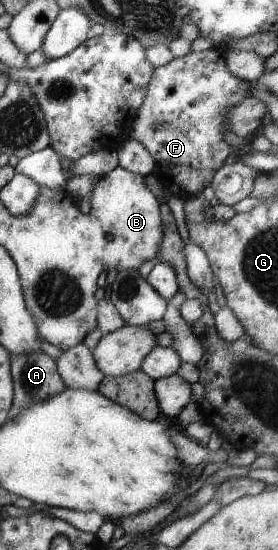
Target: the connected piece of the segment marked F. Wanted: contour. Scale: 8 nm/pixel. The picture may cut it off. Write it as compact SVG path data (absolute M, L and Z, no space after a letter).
M210 48L174 58L168 65L155 68L145 101L138 112L137 119L133 121L131 137L140 141L150 152L156 163L154 174L161 179L165 191L169 191L174 199L182 199L182 201L192 199L196 193L206 189L212 183L218 169L224 167L226 158L230 155L232 147L224 140L224 134L230 129L224 117L228 115L230 107L250 97L250 88L254 86L252 82L242 81L240 77L230 73L225 55L228 55L226 48Z

